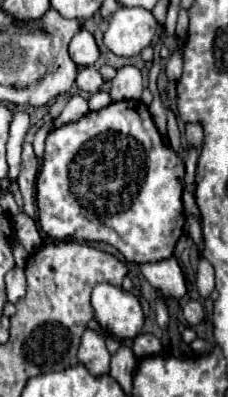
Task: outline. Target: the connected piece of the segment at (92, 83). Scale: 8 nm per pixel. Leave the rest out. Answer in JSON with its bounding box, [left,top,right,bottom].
[77,68,103,94]

